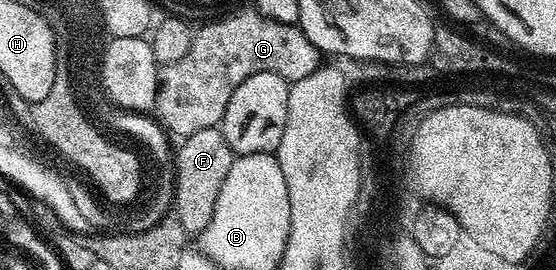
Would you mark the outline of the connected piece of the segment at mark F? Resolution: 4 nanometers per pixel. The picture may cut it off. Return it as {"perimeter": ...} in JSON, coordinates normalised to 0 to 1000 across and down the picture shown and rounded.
{"perimeter":[[[388,467],[336,504],[324,537],[315,556],[315,796],[335,870],[354,874],[379,815],[394,696],[401,696],[401,667],[415,637],[423,574]]]}

